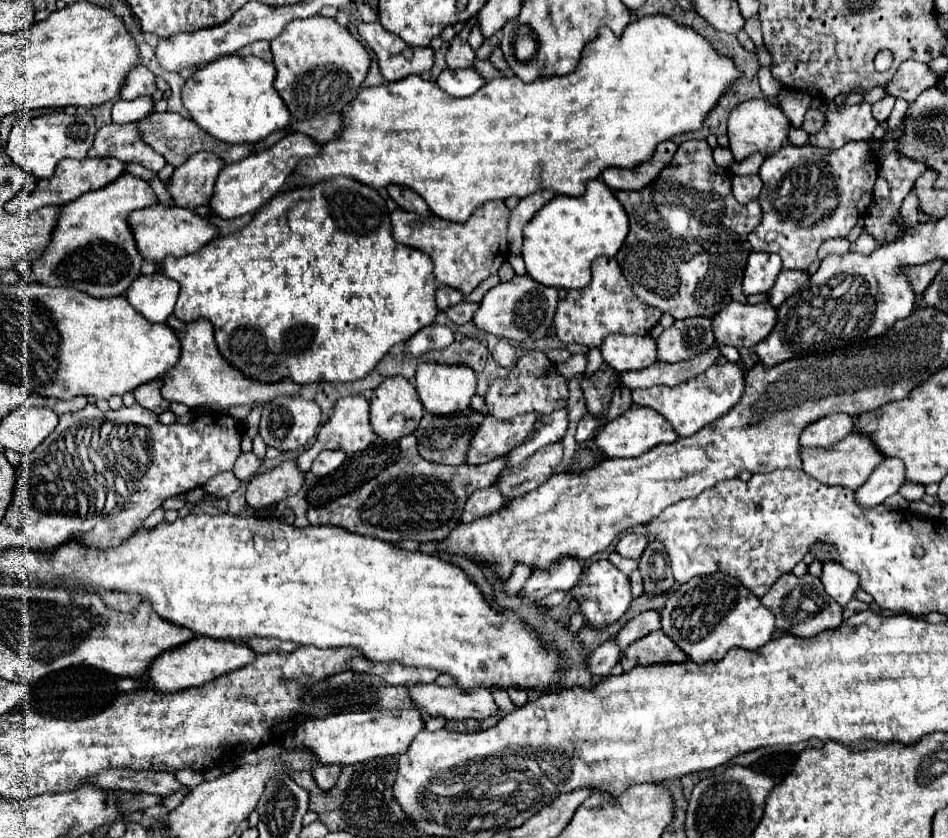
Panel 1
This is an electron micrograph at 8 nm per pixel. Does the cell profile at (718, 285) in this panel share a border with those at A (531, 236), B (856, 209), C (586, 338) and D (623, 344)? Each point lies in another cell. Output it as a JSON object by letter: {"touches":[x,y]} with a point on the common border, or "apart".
{"A":{"touches":[628,222]},"B":{"touches":[757,226]},"C":{"touches":[633,290]},"D":"apart"}

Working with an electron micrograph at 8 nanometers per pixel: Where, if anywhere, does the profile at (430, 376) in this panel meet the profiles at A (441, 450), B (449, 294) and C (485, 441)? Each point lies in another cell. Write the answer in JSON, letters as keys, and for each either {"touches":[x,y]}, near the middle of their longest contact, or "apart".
{"A":{"touches":[446,414]},"B":"apart","C":"apart"}

